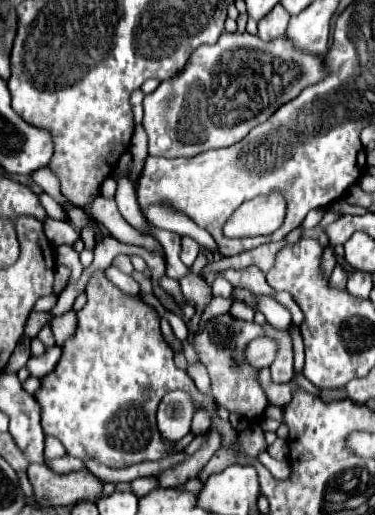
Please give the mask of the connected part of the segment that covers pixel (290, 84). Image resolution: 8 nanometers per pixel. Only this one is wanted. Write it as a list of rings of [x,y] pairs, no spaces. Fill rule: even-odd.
[[[222,33],[214,45],[200,45],[196,49],[182,73],[162,81],[158,89],[144,97],[144,131],[148,135],[148,151],[152,157],[192,157],[208,149],[230,147],[244,139],[250,129],[264,123],[278,107],[292,101],[300,91],[326,75],[324,63],[304,51],[298,51],[286,37],[264,43],[258,35],[250,33]]]

